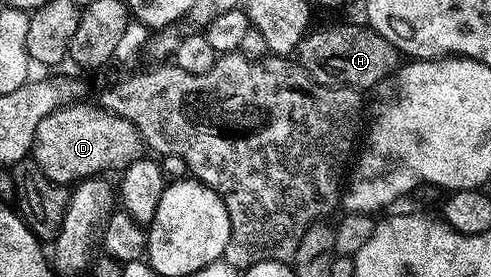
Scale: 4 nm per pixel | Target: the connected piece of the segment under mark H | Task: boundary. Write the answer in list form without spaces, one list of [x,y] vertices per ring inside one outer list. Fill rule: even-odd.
[[[365,24],[310,29],[304,40],[297,45],[295,58],[319,84],[347,86],[358,92],[369,89],[372,91],[380,86],[399,65],[399,51],[390,42],[383,40],[383,36],[379,36],[376,30]]]

